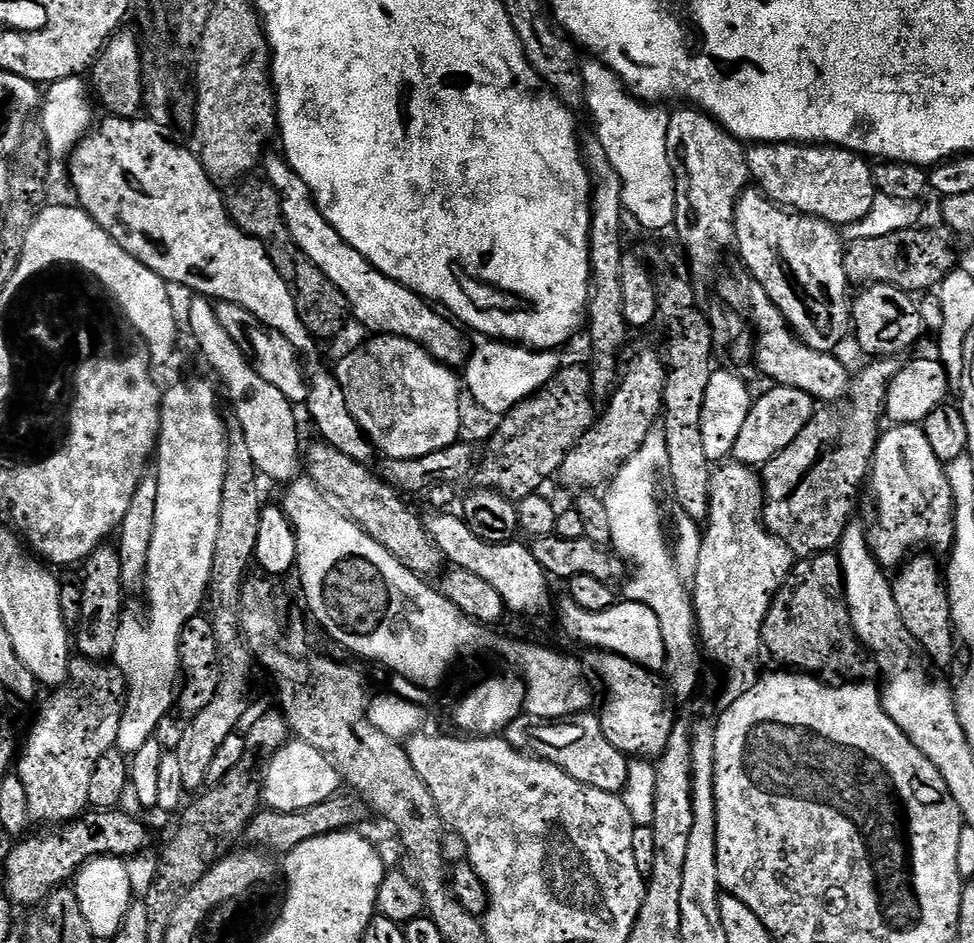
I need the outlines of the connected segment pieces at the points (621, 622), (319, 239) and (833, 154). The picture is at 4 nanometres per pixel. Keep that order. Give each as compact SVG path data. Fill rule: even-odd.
M565 599L563 603L560 608L560 624L566 635L592 644L588 646L599 646L605 652L616 652L646 668L655 669L656 664L665 663L662 626L658 626L658 614L654 614L650 606L635 602L617 602L601 612L587 612L572 600Z
M265 155L262 172L280 196L282 214L292 241L306 254L306 258L310 258L310 262L314 262L314 266L318 266L318 270L326 274L326 278L330 278L330 282L334 282L334 286L338 286L338 290L342 290L354 320L362 327L369 328L369 333L405 336L407 340L421 344L436 360L453 370L463 369L467 365L470 348L467 343L464 345L465 333L443 311L437 310L423 296L411 292L397 280L384 276L365 256L358 254L354 246L346 243L324 217L306 182L302 182L302 178L289 166L283 155Z
M753 143L747 149L748 171L751 179L762 189L764 195L770 197L785 208L803 212L807 216L817 216L828 224L847 226L866 218L870 214L870 206L874 206L876 183L872 177L873 165L859 152L851 152L845 148L834 148L823 144L783 144Z

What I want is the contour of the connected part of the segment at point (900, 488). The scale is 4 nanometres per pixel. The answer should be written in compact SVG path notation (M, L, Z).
M898 424L876 442L870 469L872 496L876 499L876 521L867 525L868 545L885 570L899 569L915 544L947 553L955 538L955 500L945 472L946 465L934 454L923 427Z

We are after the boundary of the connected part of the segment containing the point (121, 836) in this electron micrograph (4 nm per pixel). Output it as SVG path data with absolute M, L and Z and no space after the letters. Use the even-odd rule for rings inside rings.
M117 806L88 810L66 824L49 827L41 836L29 835L21 839L2 865L2 886L8 891L13 905L39 905L53 890L67 885L80 867L95 856L129 858L135 852L142 851L148 844L148 828L138 817L122 809Z

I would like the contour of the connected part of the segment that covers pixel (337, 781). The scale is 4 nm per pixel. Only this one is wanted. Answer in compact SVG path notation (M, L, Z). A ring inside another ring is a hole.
M293 739L274 754L264 775L263 803L274 812L297 812L318 806L337 795L342 788L339 769L328 757L304 740Z

